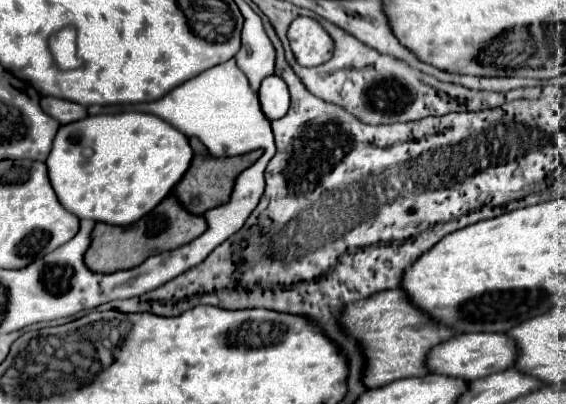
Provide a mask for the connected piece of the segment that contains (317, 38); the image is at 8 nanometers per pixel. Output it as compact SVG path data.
M297 17L287 29L287 39L301 67L321 65L333 55L331 37L311 17Z

